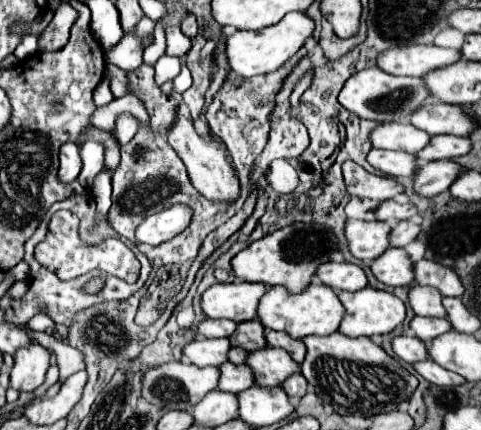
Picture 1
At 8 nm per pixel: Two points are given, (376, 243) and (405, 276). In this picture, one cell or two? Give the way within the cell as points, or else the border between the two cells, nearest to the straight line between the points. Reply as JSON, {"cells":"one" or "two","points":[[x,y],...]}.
{"cells":"two","points":[[368,264],[374,263],[374,260],[382,256],[382,254],[384,254],[384,252],[386,252],[386,250],[388,250],[388,248],[390,247]]}

